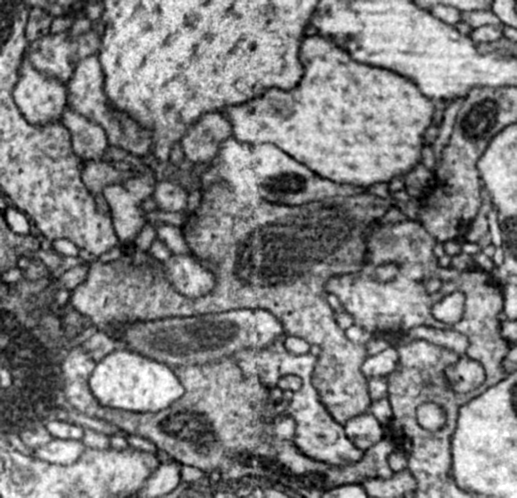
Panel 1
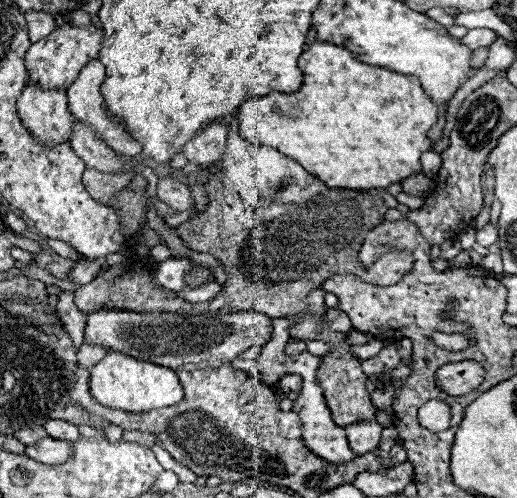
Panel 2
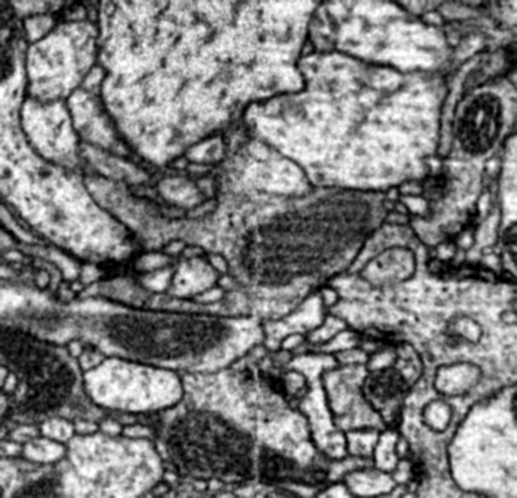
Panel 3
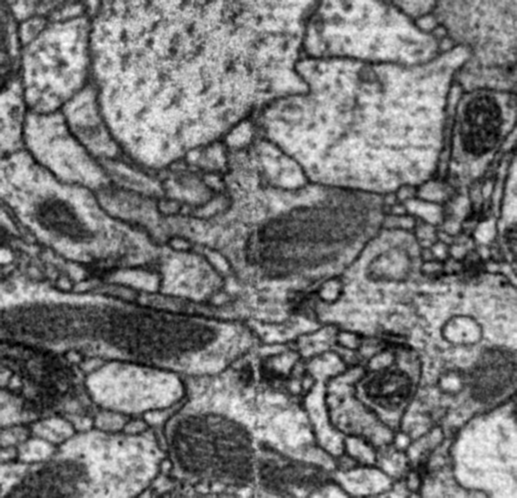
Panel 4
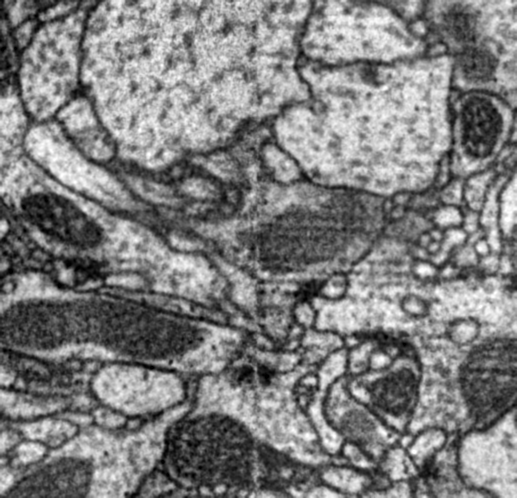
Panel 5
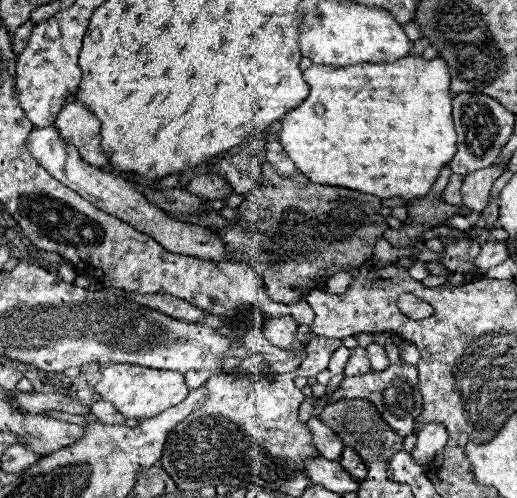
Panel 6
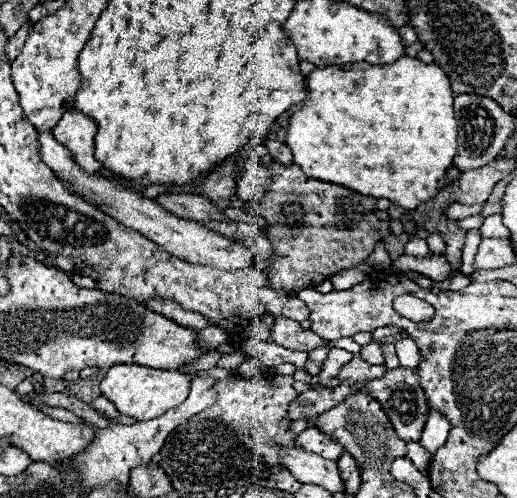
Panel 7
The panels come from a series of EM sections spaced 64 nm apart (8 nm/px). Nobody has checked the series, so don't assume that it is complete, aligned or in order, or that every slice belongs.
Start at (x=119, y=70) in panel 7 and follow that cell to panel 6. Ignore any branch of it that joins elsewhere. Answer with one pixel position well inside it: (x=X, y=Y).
(x=199, y=47)

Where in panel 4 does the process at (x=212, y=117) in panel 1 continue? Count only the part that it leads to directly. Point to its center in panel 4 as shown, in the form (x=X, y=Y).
(x=214, y=158)

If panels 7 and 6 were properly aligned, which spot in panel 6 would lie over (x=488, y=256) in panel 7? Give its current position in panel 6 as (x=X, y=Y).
(x=488, y=256)

